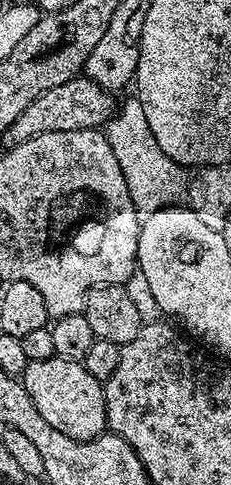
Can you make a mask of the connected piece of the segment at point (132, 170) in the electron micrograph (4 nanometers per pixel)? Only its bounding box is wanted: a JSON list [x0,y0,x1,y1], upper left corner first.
[104,97,187,217]

